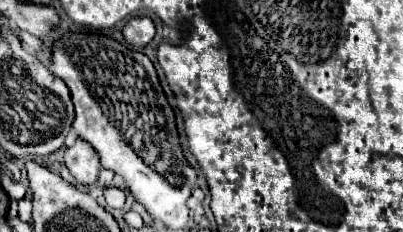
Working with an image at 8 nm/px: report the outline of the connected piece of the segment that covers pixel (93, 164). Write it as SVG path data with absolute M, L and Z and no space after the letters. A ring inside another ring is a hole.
M77 138L75 144L65 150L65 166L81 184L95 182L101 168L97 152L81 138Z

